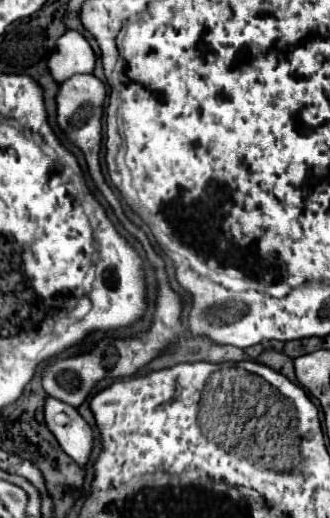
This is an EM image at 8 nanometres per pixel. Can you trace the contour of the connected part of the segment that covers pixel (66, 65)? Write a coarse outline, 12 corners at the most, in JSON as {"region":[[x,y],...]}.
{"region":[[81,32],[57,40],[49,70],[57,82],[95,70],[97,56]]}

